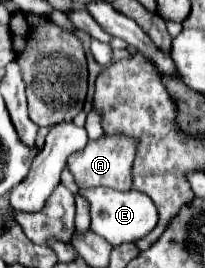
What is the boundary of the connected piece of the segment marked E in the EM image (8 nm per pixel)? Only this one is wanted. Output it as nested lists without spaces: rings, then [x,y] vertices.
[[[84,189],[80,195],[88,201],[90,207],[90,229],[104,237],[110,245],[122,245],[130,241],[138,241],[148,235],[158,223],[158,211],[154,201],[140,191],[114,191],[114,189]]]

